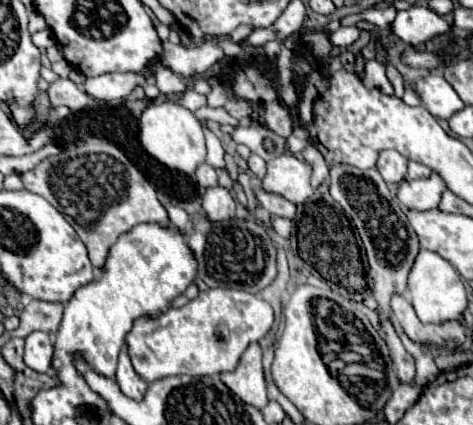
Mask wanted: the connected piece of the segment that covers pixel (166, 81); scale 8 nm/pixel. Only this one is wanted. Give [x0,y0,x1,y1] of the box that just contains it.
[154,63,186,95]

